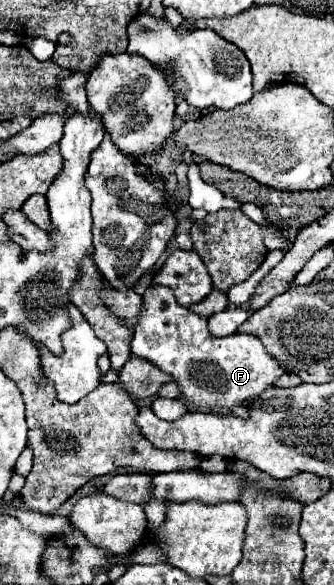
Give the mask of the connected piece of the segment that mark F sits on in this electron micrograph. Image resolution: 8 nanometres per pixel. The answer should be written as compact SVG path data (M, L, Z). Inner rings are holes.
M151 286L143 294L143 314L139 318L139 324L135 326L135 334L131 340L131 354L155 364L159 370L169 374L173 382L177 382L185 408L189 412L207 412L207 414L231 414L235 406L243 406L251 402L255 396L259 396L263 390L275 386L275 380L285 372L281 364L265 350L261 340L251 334L231 334L231 336L213 336L209 332L207 320L199 314L191 312L189 308L183 308L171 290L167 286Z

